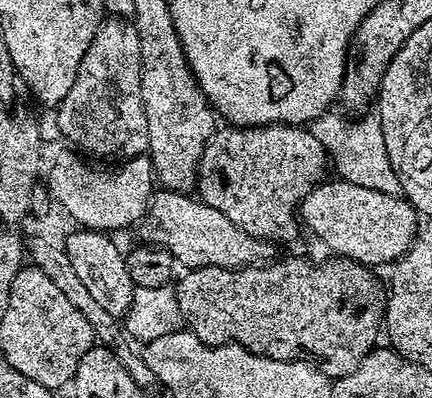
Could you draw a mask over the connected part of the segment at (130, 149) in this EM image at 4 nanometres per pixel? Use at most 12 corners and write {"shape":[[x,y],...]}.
{"shape":[[101,22],[54,111],[89,159],[147,151],[138,32]]}

